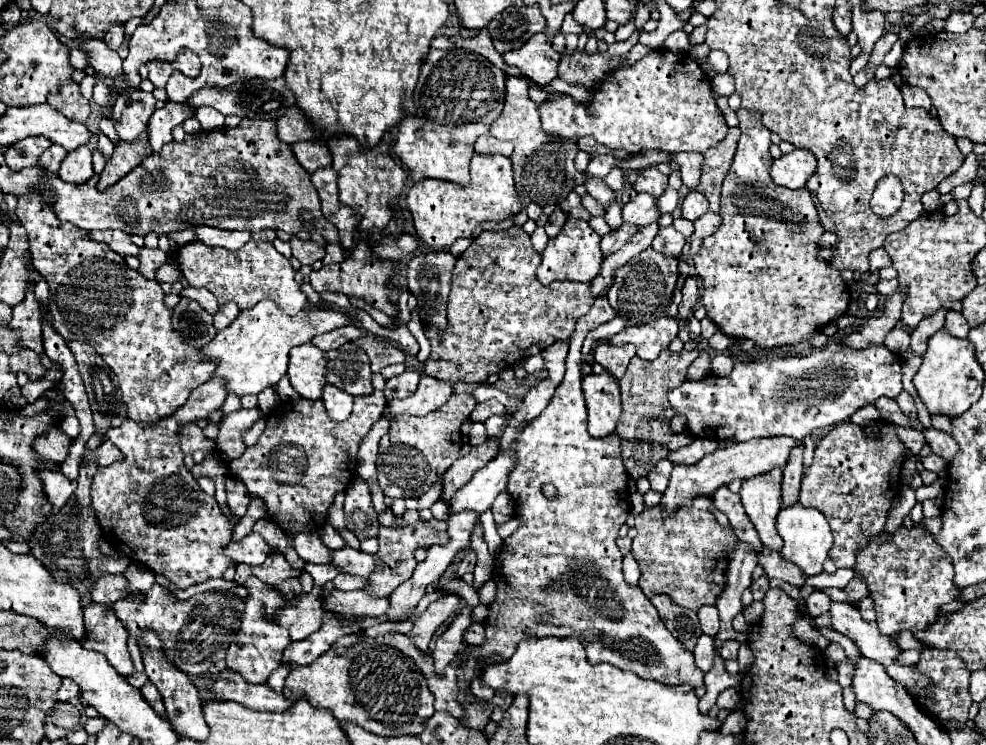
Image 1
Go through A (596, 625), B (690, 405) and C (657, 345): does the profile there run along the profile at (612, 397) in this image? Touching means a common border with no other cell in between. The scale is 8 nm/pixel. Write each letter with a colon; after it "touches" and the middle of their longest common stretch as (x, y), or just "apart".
A: touches (587, 415)
B: apart
C: apart

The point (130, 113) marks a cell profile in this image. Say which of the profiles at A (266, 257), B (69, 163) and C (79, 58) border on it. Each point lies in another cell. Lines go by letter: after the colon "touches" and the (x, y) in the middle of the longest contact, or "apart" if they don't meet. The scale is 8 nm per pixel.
A: apart
B: apart
C: apart

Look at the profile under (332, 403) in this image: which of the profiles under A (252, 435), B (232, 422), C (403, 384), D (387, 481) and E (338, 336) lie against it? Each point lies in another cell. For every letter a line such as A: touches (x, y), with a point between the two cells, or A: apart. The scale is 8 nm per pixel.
A: apart
B: apart
C: apart
D: apart
E: apart

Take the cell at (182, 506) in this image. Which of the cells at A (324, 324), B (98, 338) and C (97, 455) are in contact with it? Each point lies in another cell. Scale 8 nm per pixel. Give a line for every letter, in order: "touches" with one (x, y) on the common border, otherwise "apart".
A: touches (222, 383)
B: touches (174, 411)
C: touches (118, 450)

